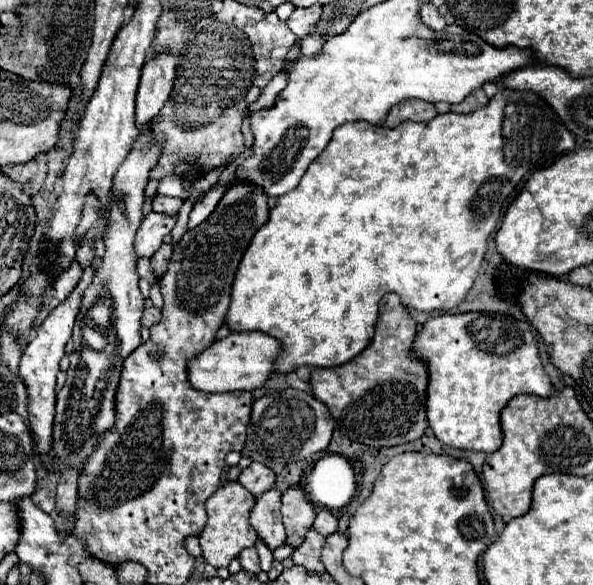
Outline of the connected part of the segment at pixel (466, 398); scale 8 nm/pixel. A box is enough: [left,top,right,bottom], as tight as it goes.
[411,313,551,453]

